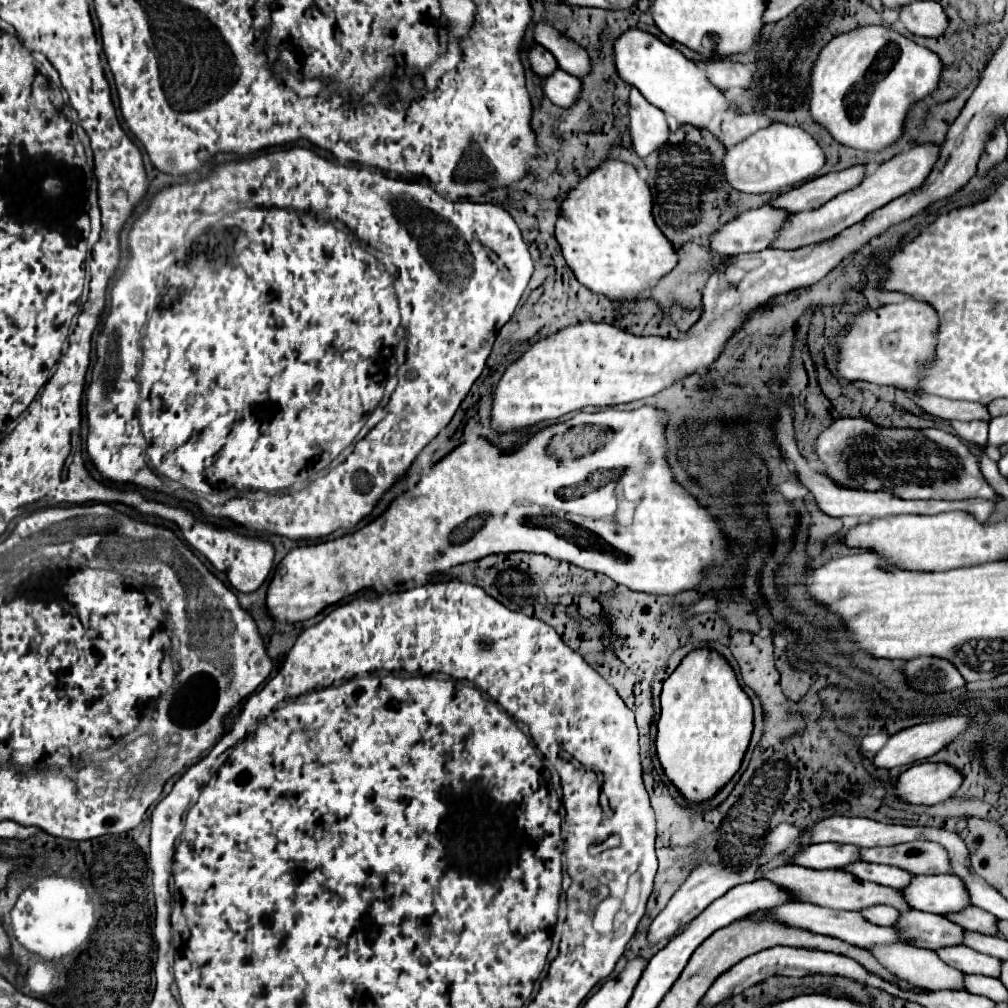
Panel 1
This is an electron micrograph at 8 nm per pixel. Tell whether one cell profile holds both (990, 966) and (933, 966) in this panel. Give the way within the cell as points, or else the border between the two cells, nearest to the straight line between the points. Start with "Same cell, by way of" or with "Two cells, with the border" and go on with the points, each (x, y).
Two cells, with the border (936, 951), (936, 954), (940, 957), (940, 960), (944, 962), (944, 964), (948, 964), (949, 967), (955, 968), (957, 971), (963, 973)

